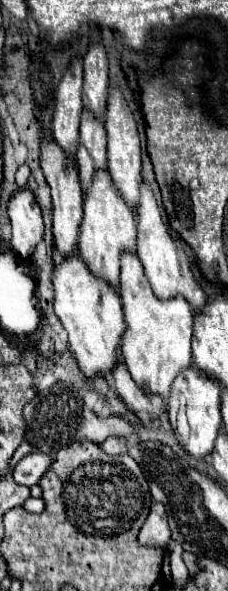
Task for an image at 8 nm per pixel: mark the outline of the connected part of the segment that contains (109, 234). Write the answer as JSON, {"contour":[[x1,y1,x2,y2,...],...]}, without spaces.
{"contour":[[97,169,91,187,83,193,83,221,79,227,79,251,85,257,89,269,107,279,111,285,119,285,119,255,121,249,135,249,135,215,123,201,119,189,115,189,109,169]]}

